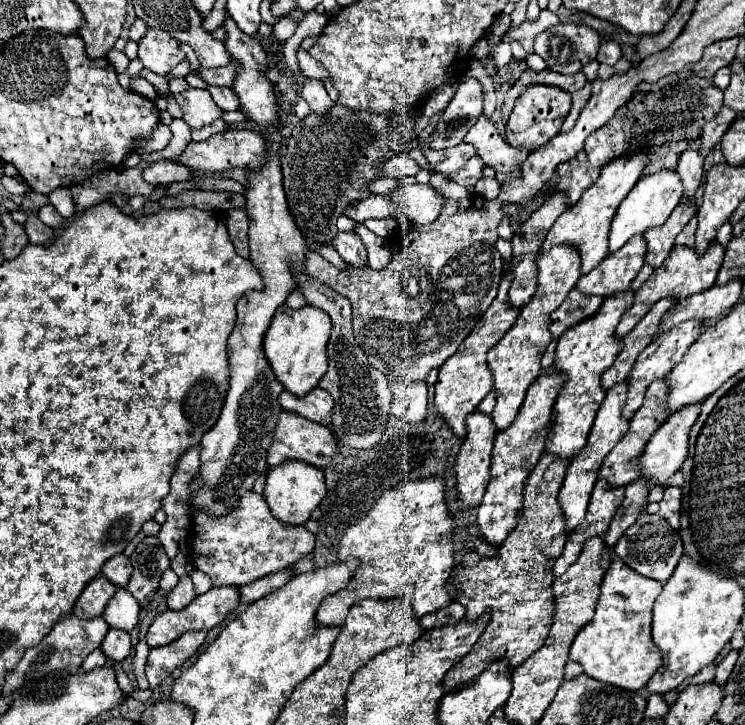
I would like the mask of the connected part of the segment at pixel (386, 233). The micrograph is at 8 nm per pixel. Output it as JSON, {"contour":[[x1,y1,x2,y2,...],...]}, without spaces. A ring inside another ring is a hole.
{"contour":[[366,219,364,225,366,225,372,233,376,233,376,235,380,235,380,237,384,237,384,239,388,239,388,237,394,233,394,229,396,229,396,221,394,221,394,219,374,219,374,221]]}

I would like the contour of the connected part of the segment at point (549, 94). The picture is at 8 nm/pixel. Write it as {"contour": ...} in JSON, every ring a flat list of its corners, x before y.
{"contour":[[540,85,528,87,524,95,516,101,516,107,510,115,510,121,506,127,506,141,514,147,522,147,528,151,534,151,546,145,560,131,570,111,570,105,572,105,572,99,570,99,570,93,566,91,560,91,556,87,540,87]]}

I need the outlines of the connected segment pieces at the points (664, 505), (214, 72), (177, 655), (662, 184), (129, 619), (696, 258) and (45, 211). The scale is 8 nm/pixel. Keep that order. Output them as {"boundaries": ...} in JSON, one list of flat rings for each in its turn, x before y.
{"boundaries":[[[668,487,664,491,664,499,660,501,660,515,680,531,680,511,682,511,682,489]],[[232,60,226,67,220,67,220,69,198,69,198,77,204,79,208,85,230,87,239,69,240,63]],[[186,631,182,637,178,637,170,645,150,649,148,663,146,663,146,677,150,681,150,687,156,687,174,669,182,667,184,661,188,661,198,651,206,635,208,635,206,631]],[[664,169,652,175,644,175,636,187,632,189,632,193,628,193,628,197,622,201,622,205,618,207,614,221,612,221,612,229,610,229,610,253,618,251,620,247,626,245,626,241,636,235,636,233,644,233,650,227,662,225,670,213,676,209,676,205,680,203,684,189,682,189,682,179,678,177,678,171,672,169]],[[120,587,116,595,110,599,102,617,110,629,132,631,138,625,140,607,136,605,136,599,124,587]],[[718,241,710,243,708,249,704,253,696,253,694,249,686,247,686,245,676,245,670,255,666,257,666,261,654,269,654,273,650,275,650,279,636,291,634,295,634,305,622,315,618,327,616,327,616,335,618,337,624,337,628,331,632,331,632,327,650,311,650,307,664,299,664,297,670,297,670,299,676,299,676,301,682,301,686,299,688,295,696,295,696,293,702,293,704,289,712,287,714,281,716,281,716,275,722,267,722,261,724,261,724,253,726,253,726,247,720,245]],[[48,203,48,205,44,205,40,211,38,211,38,217,46,223,46,225,50,225,50,227,58,227,64,219,60,217,60,213]]]}

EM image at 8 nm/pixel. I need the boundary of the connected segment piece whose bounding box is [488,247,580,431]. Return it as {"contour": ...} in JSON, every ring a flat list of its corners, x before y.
{"contour":[[552,247,550,251,546,251,544,255,538,257,538,271,540,271,540,275,538,275,536,295,532,297,532,301,528,305,524,305,520,309,520,315,518,315,514,327,510,327,510,331,498,341,498,345,494,345,488,351,488,365,494,375,494,389,498,391,498,401,492,411,492,419,500,431,510,427,510,423,514,421,514,417,526,397,530,383,540,375,542,353,546,351,546,347,552,341,552,335,548,331,550,313,562,305,562,301,566,299,570,289,574,289,574,285,578,283,580,255,576,255,576,251,572,251,572,247]]}

